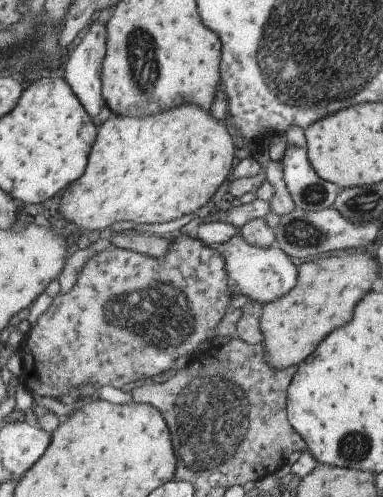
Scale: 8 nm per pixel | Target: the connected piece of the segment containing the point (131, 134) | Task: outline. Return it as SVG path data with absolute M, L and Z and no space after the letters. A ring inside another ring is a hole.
M183 105L183 107L175 107L171 111L165 113L157 113L157 115L145 115L145 117L127 117L112 114L100 127L96 143L93 146L92 153L88 159L88 170L81 177L81 183L73 183L73 187L69 187L67 195L63 197L63 219L67 219L67 223L77 225L79 229L84 231L95 231L107 229L107 227L116 227L120 221L130 221L136 224L161 224L173 219L179 219L187 214L194 215L197 209L207 205L213 195L219 191L219 187L225 183L227 177L231 177L231 167L235 161L235 143L233 137L229 133L229 127L225 121L219 121L211 111L201 109L199 105Z

